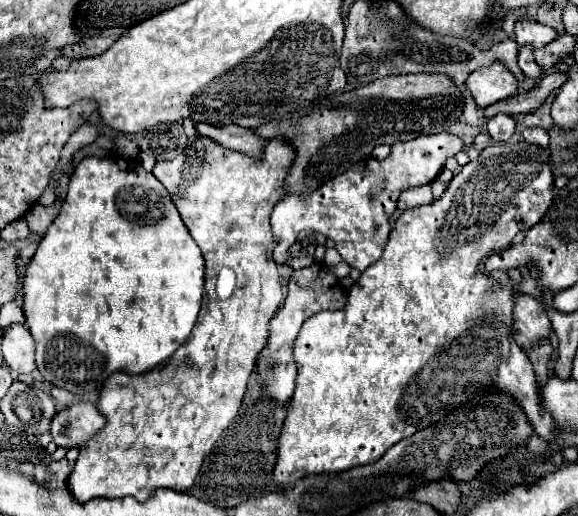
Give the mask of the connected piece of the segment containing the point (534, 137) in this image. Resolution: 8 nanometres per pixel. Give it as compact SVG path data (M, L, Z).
M540 127L524 129L522 137L524 137L524 141L528 141L528 143L534 143L534 145L538 145L538 147L542 147L542 149L548 149L548 135L546 135L546 131L540 129Z

